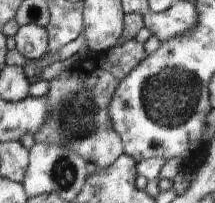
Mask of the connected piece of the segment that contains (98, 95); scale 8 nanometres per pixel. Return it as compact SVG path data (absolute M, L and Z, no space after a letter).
M127 40L122 45L115 45L107 52L90 52L85 58L79 59L72 66L60 71L60 74L48 83L49 89L45 94L47 105L51 111L47 119L36 131L33 138L36 142L46 142L59 146L68 146L74 153L80 154L87 163L94 163L97 168L108 168L124 154L123 143L118 132L112 127L110 103L115 95L118 84L145 57L146 45L134 40Z

